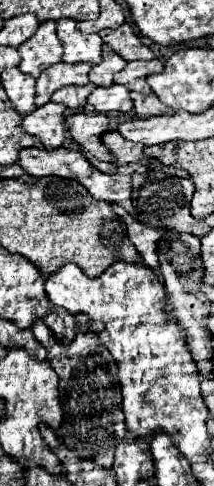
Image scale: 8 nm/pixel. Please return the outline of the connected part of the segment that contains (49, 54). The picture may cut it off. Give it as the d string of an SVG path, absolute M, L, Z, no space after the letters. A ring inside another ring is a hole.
M56 21L40 23L38 31L18 47L22 61L18 69L32 77L38 77L46 67L62 59L62 45L56 35Z

